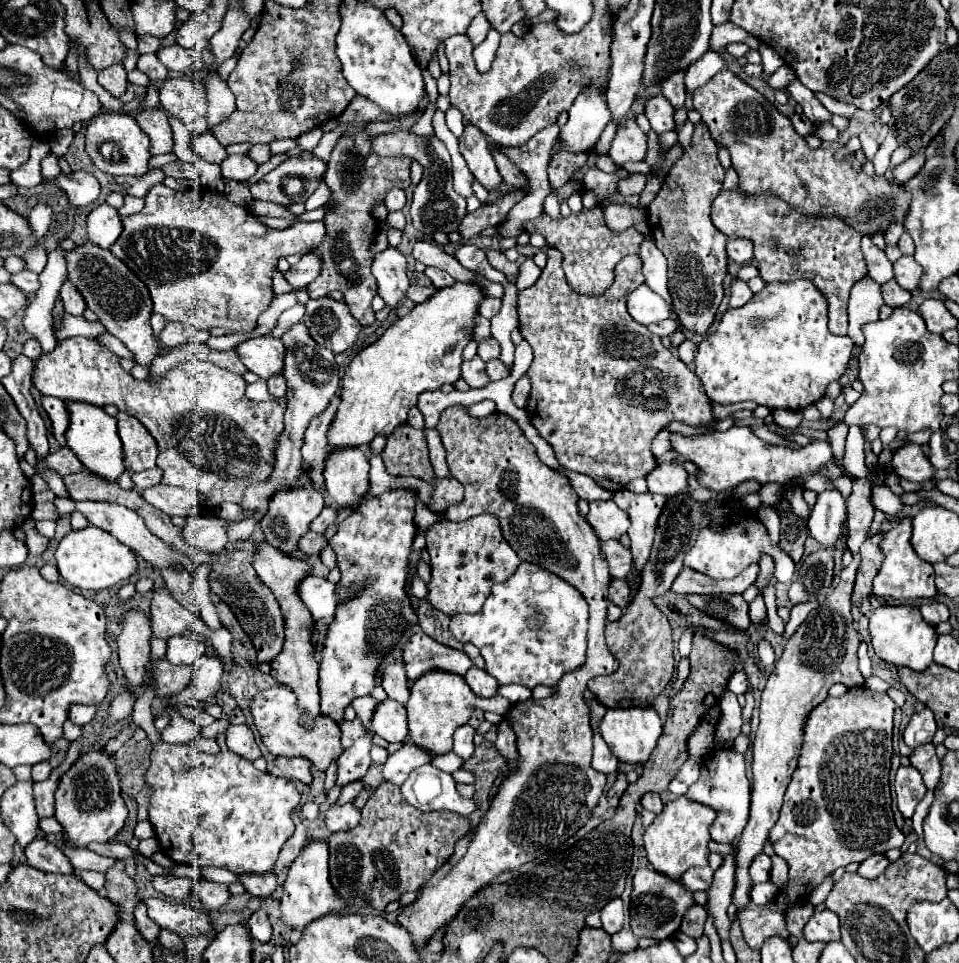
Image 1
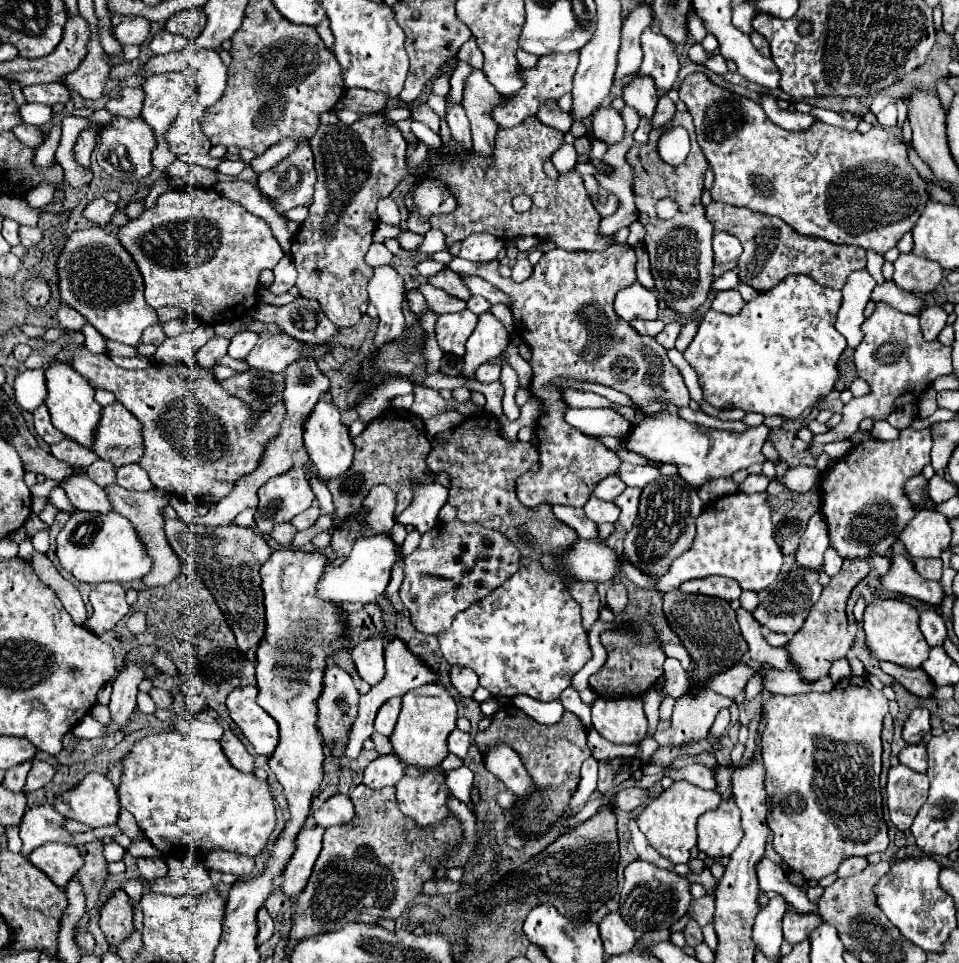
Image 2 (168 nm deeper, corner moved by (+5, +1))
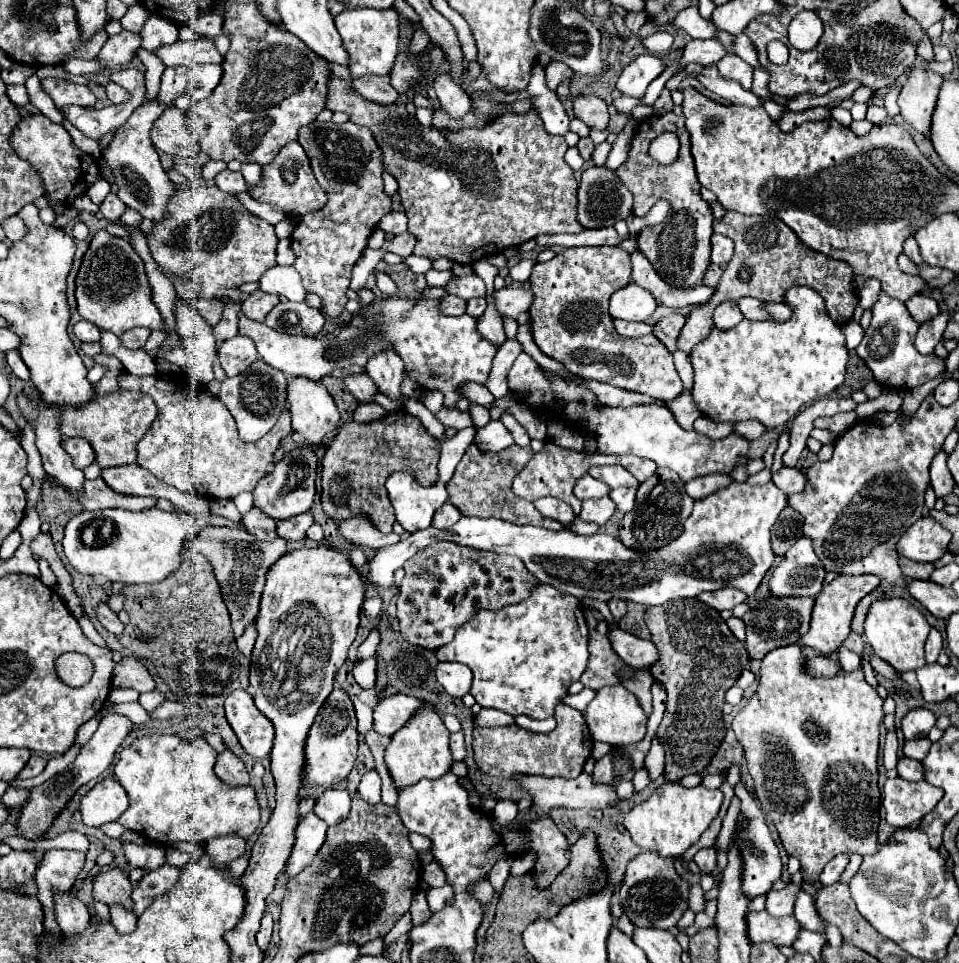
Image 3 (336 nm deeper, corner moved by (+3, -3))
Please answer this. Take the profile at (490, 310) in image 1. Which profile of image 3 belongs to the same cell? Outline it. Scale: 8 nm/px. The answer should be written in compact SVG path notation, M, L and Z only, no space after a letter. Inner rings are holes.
M472 298L468 300L468 308L466 308L466 314L470 314L472 318L480 318L486 310L486 300L484 298Z

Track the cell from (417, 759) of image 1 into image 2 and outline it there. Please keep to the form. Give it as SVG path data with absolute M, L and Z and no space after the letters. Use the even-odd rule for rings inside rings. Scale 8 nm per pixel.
M394 754L378 756L364 770L364 780L362 782L370 788L394 786L404 775L404 768L406 768L406 764L402 764L402 760L398 760L398 756L394 756Z

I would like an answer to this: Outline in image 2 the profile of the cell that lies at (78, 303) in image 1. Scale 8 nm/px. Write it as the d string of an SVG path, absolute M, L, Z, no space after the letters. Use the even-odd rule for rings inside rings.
M60 304L56 316L58 316L60 324L68 330L80 330L86 324L86 318L82 314L78 314L74 308L70 308L68 304Z

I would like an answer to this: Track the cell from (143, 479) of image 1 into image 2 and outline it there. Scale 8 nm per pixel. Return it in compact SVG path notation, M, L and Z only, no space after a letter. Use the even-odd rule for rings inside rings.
M130 464L130 466L120 466L116 470L116 484L126 488L126 490L150 490L150 476L144 468L140 468L138 464Z

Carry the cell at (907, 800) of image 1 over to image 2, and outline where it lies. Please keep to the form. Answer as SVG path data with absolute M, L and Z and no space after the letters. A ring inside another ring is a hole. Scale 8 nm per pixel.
M892 766L886 784L886 804L890 820L900 828L908 830L914 816L928 798L928 776L910 770L908 766Z

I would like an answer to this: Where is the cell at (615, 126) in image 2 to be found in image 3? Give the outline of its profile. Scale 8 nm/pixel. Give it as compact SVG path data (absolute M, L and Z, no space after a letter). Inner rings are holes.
M580 94L572 100L574 116L580 118L588 128L604 130L608 126L608 106L596 94Z

